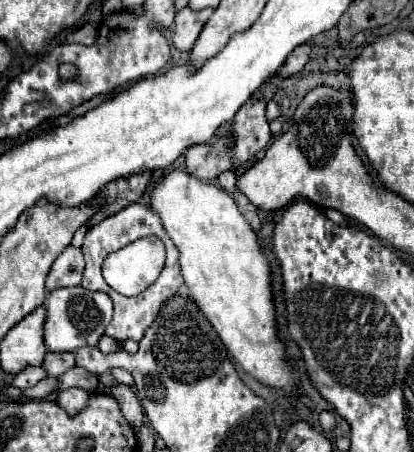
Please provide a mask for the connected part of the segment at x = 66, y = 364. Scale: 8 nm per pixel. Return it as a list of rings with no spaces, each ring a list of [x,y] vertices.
[[[48,352],[44,363],[42,363],[42,367],[46,369],[46,373],[48,373],[50,377],[60,377],[60,375],[64,375],[68,369],[72,369],[72,367],[75,366],[75,354],[71,352]]]

